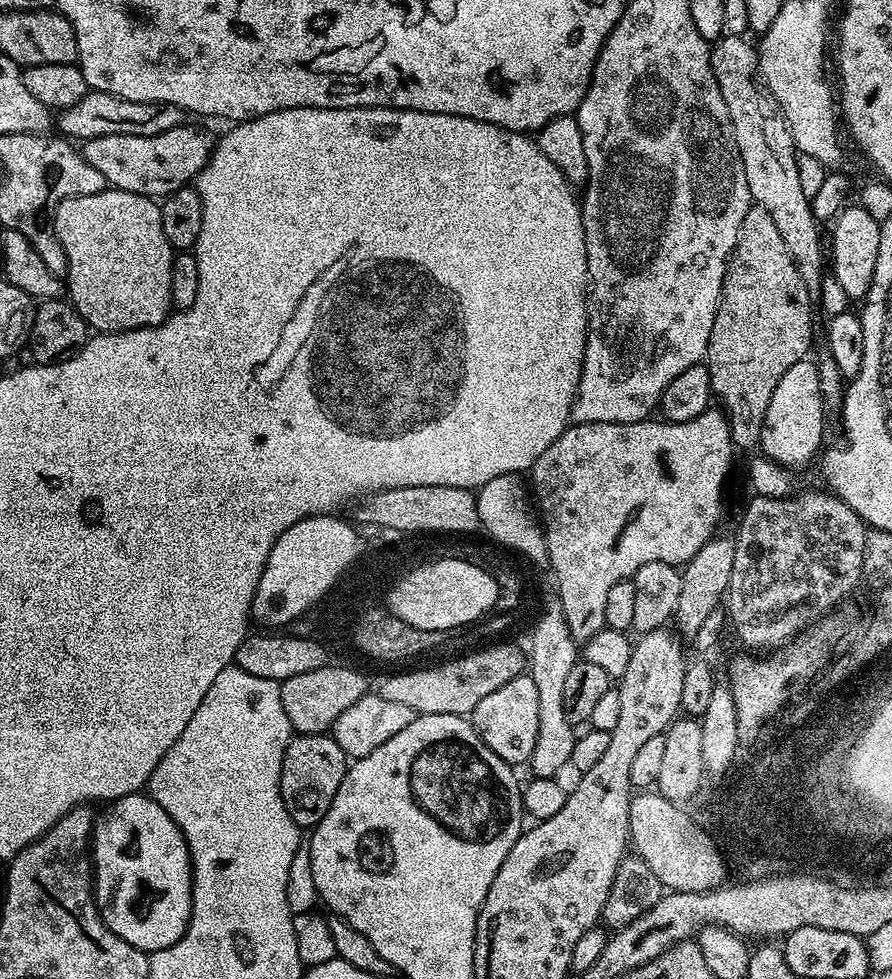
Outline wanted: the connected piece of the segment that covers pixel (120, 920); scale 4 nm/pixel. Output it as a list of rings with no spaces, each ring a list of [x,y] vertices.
[[[147,794],[123,796],[107,805],[104,817],[95,821],[92,830],[92,863],[94,865],[94,895],[96,907],[106,926],[118,938],[146,953],[174,946],[188,929],[192,913],[192,861],[188,859],[188,844],[182,830]]]

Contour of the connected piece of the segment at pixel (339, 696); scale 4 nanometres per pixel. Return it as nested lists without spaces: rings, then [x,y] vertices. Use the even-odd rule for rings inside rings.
[[[329,662],[323,668],[310,670],[306,674],[297,674],[294,678],[286,678],[280,684],[282,694],[282,710],[286,710],[286,718],[290,718],[293,729],[300,734],[324,734],[345,710],[350,710],[358,698],[369,695],[368,680],[356,668],[339,668],[335,662]]]

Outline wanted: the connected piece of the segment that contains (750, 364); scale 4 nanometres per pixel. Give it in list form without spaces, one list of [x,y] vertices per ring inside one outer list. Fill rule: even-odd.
[[[753,203],[752,207],[746,210],[746,218],[742,218],[736,249],[728,257],[728,269],[722,282],[722,294],[718,302],[718,310],[714,314],[714,330],[710,330],[710,342],[708,343],[708,355],[706,357],[713,397],[717,401],[721,400],[719,403],[728,418],[732,443],[737,449],[748,448],[751,444],[752,447],[759,445],[760,431],[766,418],[766,406],[770,406],[770,398],[774,398],[774,390],[778,386],[779,380],[782,379],[782,374],[786,374],[786,370],[790,370],[790,366],[794,366],[794,362],[803,360],[809,355],[808,347],[812,344],[811,299],[813,300],[813,297],[810,295],[808,287],[802,282],[802,278],[798,274],[798,266],[794,262],[794,258],[790,258],[790,250],[786,250],[786,244],[782,240],[782,235],[778,232],[778,228],[774,226],[774,221],[770,214],[760,204]]]

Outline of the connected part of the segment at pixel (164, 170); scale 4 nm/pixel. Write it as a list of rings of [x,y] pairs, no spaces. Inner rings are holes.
[[[181,122],[170,130],[162,130],[162,134],[106,134],[86,140],[82,144],[82,154],[86,162],[106,178],[108,187],[126,190],[130,194],[163,198],[195,181],[212,157],[213,147],[213,137],[208,137],[202,129],[188,122]]]

